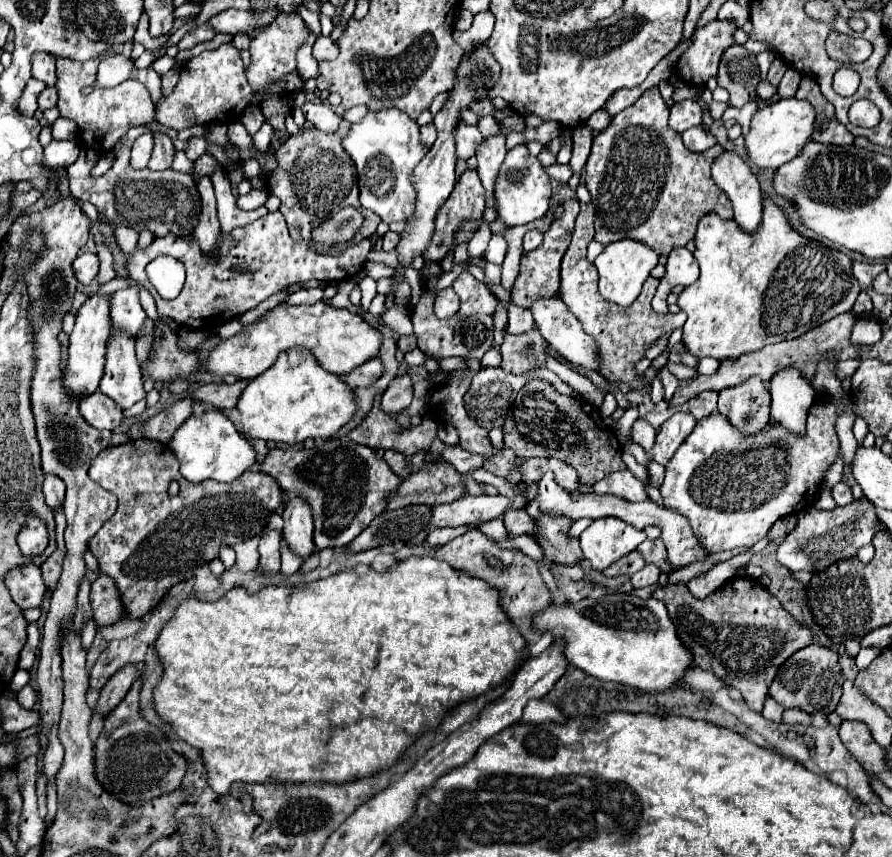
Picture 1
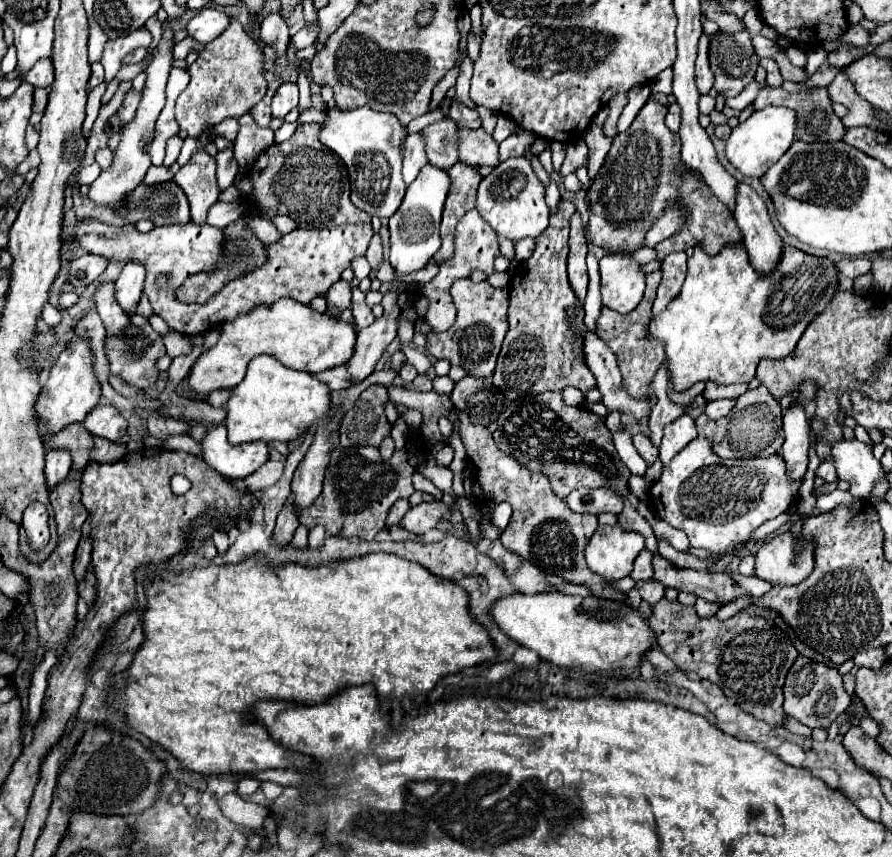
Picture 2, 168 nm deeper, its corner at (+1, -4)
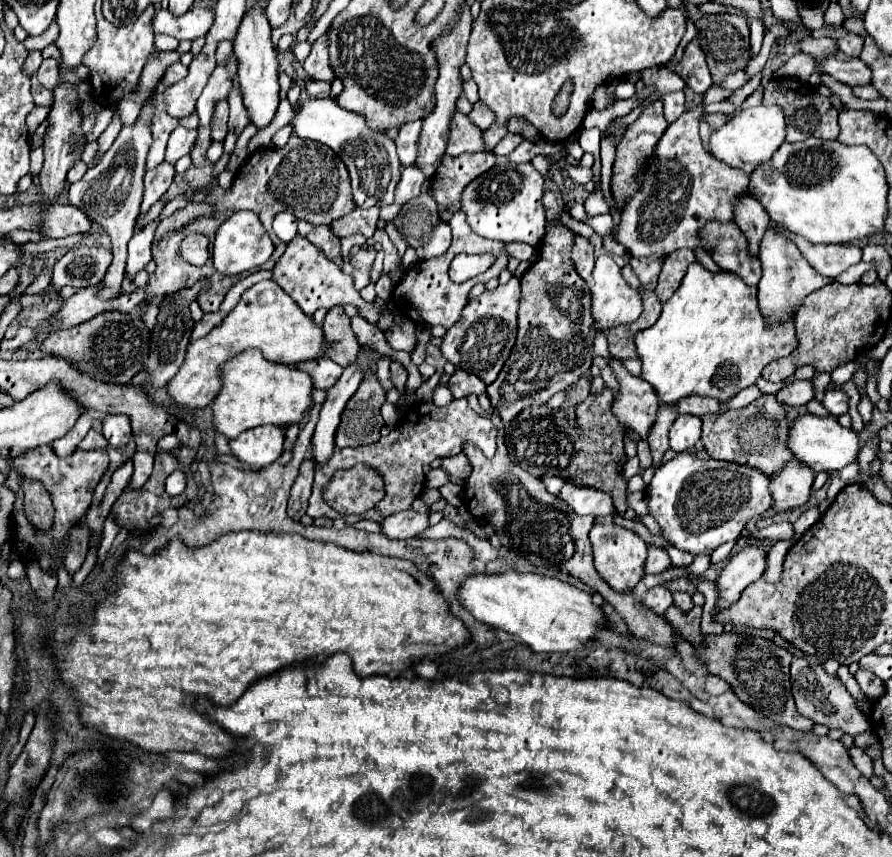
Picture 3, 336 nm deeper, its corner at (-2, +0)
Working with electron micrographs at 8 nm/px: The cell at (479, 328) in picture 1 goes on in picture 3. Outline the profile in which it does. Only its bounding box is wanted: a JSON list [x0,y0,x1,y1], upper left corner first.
[439,275,521,385]

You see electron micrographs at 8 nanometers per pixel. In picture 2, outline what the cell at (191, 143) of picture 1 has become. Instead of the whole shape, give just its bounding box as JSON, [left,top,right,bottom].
[234,111,274,171]

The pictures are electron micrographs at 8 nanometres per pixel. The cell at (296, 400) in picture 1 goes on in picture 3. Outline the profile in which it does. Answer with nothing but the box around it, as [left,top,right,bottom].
[213,349,313,439]

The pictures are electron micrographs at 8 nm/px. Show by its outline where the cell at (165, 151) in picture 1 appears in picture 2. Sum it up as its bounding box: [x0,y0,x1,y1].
[144,163,180,185]

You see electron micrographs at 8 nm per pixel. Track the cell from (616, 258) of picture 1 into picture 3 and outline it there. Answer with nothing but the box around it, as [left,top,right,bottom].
[591,255,643,331]

